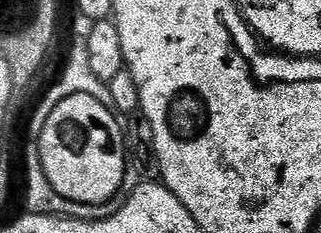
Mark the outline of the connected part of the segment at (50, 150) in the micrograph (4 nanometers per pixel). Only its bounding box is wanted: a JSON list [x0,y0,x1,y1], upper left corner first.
[38,95,128,205]

